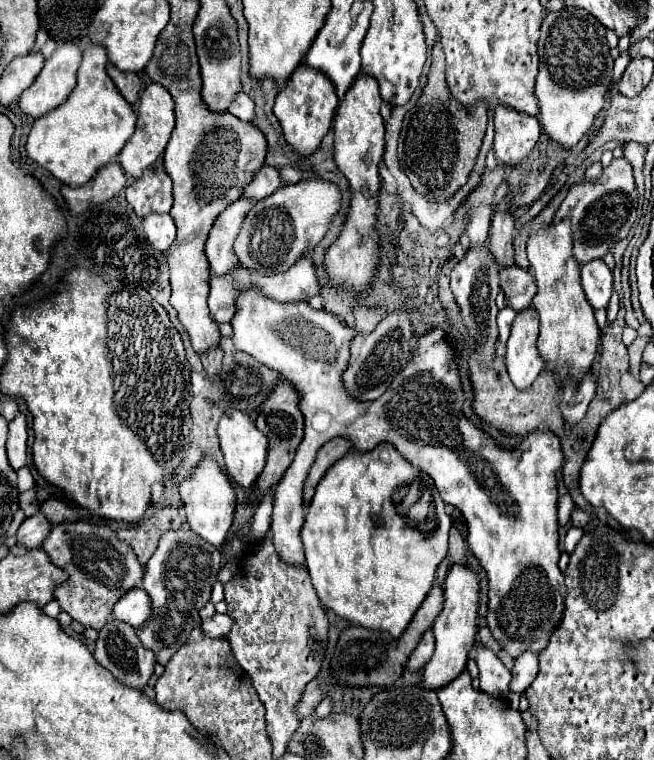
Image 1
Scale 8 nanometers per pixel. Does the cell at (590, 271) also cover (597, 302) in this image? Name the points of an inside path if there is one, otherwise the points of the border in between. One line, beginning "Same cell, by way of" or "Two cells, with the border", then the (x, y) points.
Same cell, by way of (587, 279)

